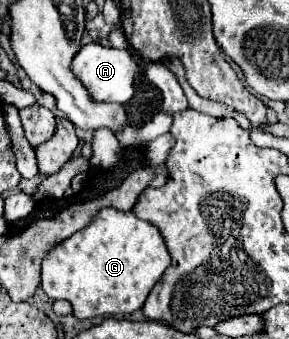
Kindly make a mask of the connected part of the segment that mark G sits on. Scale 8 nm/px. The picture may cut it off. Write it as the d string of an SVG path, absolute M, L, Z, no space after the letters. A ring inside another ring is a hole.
M112 207L102 209L88 227L64 239L46 255L42 263L42 289L50 299L70 301L78 319L134 313L142 309L148 293L160 281L162 273L172 261L172 257L168 255L168 247L162 239L164 237L160 235L158 227L152 227L148 221L140 221L132 211L124 213Z

